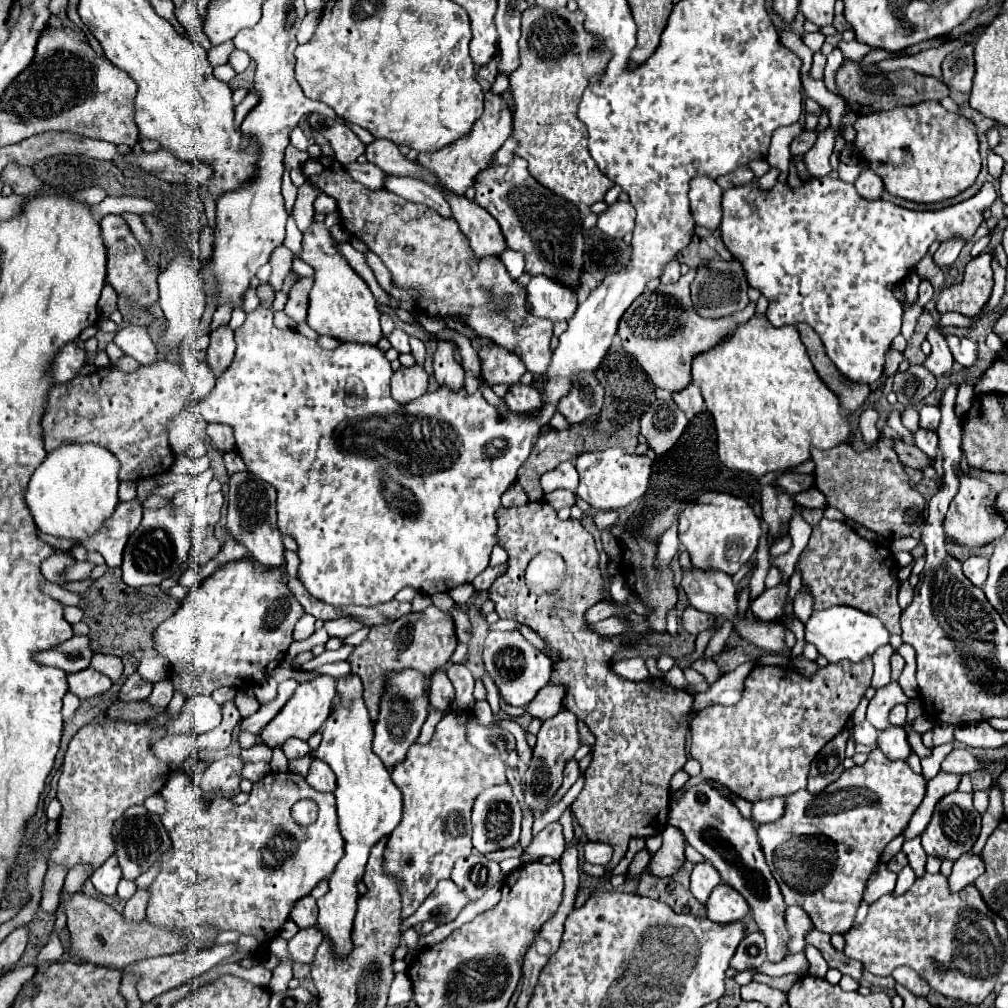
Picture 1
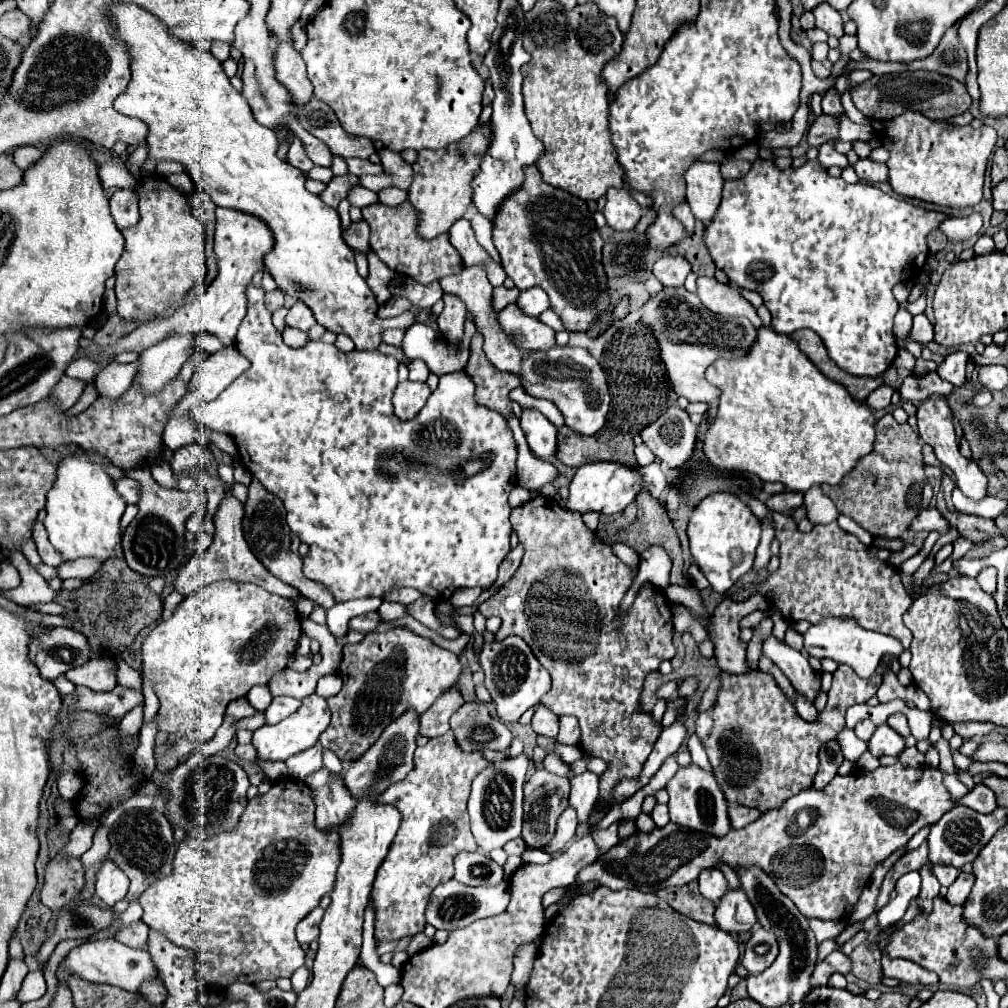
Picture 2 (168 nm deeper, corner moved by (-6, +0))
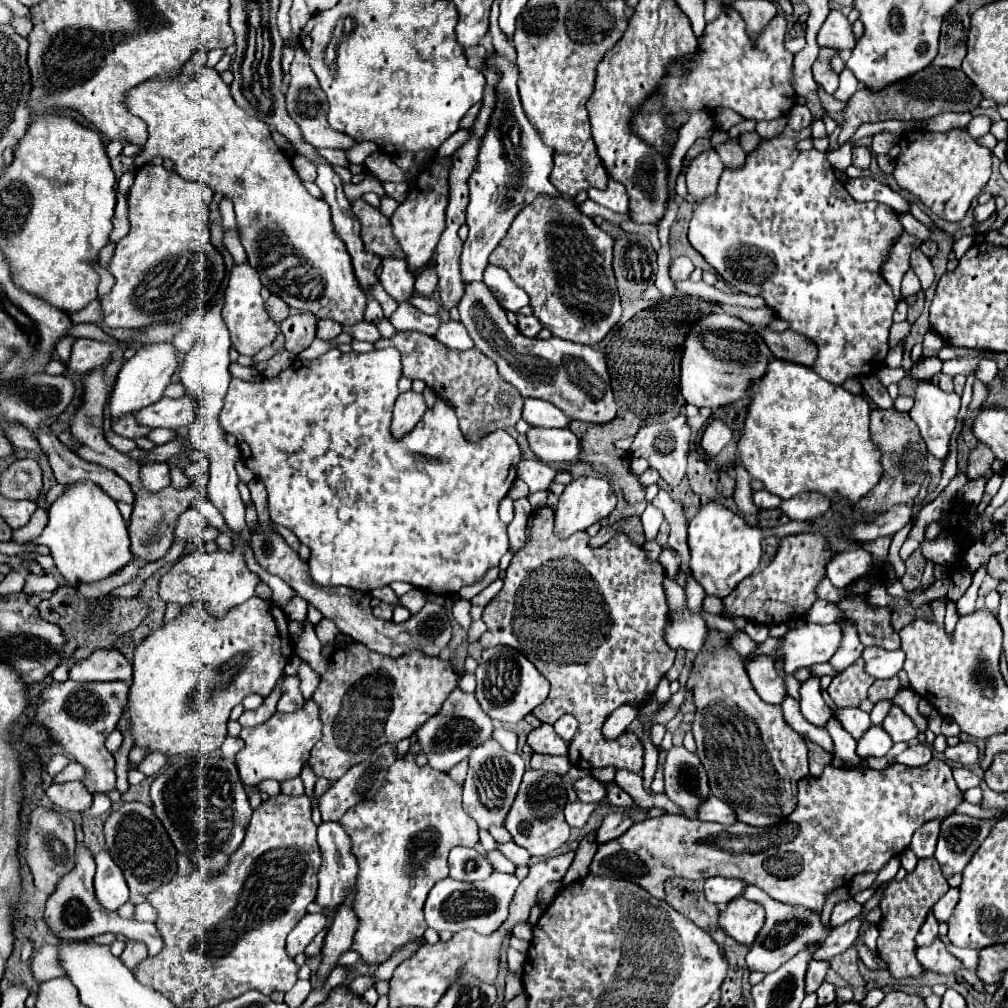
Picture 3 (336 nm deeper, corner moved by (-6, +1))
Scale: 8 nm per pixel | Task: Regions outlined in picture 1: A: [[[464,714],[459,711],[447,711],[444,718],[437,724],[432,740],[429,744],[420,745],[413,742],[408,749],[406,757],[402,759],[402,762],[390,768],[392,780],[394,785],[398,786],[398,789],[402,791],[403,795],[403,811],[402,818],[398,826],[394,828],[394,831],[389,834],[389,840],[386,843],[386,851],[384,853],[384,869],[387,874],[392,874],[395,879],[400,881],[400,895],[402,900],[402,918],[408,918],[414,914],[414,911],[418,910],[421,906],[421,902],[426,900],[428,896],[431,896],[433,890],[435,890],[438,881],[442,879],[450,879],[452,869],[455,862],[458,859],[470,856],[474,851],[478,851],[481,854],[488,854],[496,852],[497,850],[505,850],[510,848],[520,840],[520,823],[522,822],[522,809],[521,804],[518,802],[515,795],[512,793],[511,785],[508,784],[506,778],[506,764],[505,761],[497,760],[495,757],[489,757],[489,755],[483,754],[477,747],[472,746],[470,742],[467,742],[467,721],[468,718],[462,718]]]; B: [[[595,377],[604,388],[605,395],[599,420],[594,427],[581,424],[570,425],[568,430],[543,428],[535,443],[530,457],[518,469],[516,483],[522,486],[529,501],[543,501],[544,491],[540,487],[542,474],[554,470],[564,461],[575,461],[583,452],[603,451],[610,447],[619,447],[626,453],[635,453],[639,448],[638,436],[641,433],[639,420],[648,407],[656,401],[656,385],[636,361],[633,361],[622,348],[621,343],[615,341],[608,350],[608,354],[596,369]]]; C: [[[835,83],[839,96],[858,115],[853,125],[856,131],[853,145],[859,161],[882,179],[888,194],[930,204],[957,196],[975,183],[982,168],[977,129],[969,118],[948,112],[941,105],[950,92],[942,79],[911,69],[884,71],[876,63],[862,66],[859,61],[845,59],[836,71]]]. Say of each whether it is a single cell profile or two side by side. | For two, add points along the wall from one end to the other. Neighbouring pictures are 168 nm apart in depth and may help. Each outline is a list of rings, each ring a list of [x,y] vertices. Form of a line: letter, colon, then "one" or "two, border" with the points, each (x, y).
A: two, border (507, 783), (486, 787), (473, 800), (470, 811), (470, 840), (474, 850)
B: one
C: two, border (940, 103), (935, 100), (926, 100), (858, 116)

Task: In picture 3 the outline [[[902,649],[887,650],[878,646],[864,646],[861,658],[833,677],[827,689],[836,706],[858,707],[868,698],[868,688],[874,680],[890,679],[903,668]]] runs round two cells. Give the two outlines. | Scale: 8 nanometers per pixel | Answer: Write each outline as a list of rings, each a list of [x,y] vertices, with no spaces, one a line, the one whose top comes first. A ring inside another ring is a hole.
[[[864,646],[861,654],[865,673],[874,679],[890,679],[903,668],[905,653],[902,649],[887,650],[878,646]]]
[[[859,658],[833,677],[827,692],[836,706],[858,707],[868,698],[868,688],[874,680],[874,677],[865,673],[863,661]]]

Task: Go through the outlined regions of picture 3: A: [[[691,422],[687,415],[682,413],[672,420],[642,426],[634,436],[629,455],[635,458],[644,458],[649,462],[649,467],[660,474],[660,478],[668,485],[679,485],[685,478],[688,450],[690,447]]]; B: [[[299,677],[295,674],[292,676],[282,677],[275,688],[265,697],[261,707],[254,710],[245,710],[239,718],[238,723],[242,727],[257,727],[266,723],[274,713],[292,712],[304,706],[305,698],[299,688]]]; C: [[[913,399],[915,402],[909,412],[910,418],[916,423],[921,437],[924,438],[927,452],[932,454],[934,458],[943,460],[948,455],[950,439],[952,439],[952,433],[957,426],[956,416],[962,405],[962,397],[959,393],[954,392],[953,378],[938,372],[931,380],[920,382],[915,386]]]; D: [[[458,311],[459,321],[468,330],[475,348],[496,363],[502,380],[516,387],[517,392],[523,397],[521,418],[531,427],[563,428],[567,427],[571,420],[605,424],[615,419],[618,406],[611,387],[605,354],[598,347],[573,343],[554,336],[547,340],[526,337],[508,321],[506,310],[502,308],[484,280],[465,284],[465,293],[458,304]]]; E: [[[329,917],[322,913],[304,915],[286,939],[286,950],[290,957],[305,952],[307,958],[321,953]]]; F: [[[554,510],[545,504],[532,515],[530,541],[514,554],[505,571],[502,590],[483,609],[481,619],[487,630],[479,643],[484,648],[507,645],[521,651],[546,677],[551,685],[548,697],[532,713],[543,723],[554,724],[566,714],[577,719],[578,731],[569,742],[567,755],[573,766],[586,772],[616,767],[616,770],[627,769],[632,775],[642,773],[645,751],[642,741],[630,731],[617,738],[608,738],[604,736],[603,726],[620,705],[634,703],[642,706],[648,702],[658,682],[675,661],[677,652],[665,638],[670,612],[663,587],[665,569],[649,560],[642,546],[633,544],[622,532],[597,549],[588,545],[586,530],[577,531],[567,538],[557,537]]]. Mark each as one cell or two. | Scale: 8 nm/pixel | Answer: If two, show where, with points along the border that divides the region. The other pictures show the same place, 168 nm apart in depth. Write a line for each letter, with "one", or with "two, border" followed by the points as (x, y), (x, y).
A: one
B: two, border (285, 677), (276, 703), (277, 709)
C: two, border (930, 382), (943, 390), (953, 392)
D: two, border (523, 398), (535, 397), (553, 403), (570, 420)
E: two, border (326, 928), (311, 940), (305, 947), (305, 951)
F: one

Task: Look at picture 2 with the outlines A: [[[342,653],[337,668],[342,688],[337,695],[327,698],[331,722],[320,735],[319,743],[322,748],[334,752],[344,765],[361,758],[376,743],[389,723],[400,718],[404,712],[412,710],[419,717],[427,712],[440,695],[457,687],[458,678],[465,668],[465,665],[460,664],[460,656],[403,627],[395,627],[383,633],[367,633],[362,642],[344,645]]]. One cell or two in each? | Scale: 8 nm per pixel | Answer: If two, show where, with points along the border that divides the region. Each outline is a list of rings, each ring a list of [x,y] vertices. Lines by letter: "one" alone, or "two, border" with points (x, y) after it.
A: one

